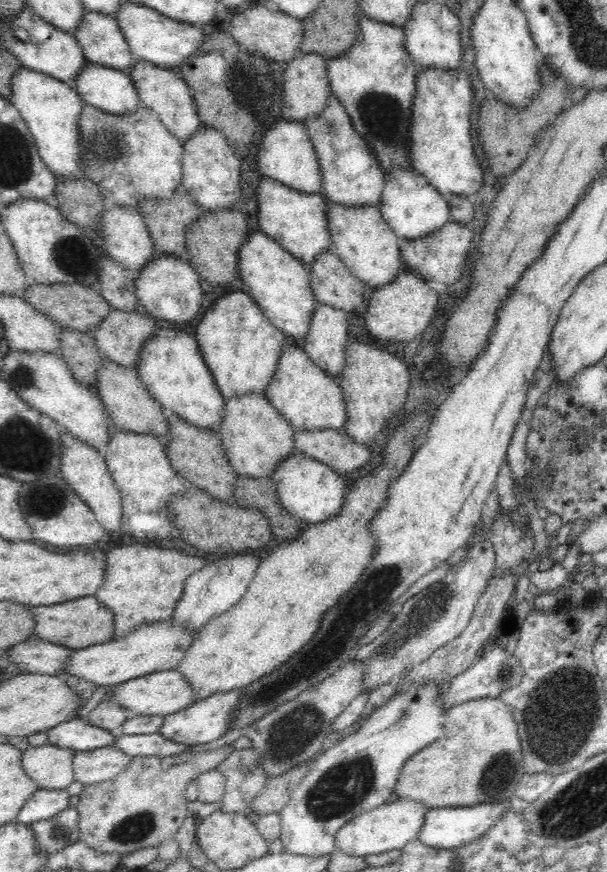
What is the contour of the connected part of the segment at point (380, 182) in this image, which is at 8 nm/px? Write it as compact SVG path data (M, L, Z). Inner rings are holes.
M332 94L321 113L313 119L306 119L305 124L317 154L323 180L322 194L326 196L327 201L342 206L368 205L378 207L385 187L385 174L380 169L380 163L378 163L373 150L368 147L368 143L354 131L352 121L350 121L348 113L344 111L342 103L338 102L338 99Z

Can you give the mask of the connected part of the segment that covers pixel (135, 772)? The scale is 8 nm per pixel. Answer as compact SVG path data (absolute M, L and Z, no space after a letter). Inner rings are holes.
M226 745L195 755L178 753L165 757L134 757L118 776L84 785L75 806L78 811L78 841L86 843L96 853L122 856L172 840L187 815L186 786L199 774L216 769L232 751L232 747Z

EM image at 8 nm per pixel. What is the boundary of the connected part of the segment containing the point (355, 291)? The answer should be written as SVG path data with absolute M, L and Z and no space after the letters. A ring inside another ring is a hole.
M334 250L319 254L308 269L318 303L350 313L366 302L369 289L350 273Z

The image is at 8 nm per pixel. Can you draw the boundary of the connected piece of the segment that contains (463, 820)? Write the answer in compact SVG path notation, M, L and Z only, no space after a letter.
M498 801L497 803L477 804L476 806L465 806L456 808L427 808L422 818L422 826L418 830L417 839L420 842L434 848L458 848L460 844L472 842L480 838L492 824L496 824L502 816L502 812L510 809L510 801Z

